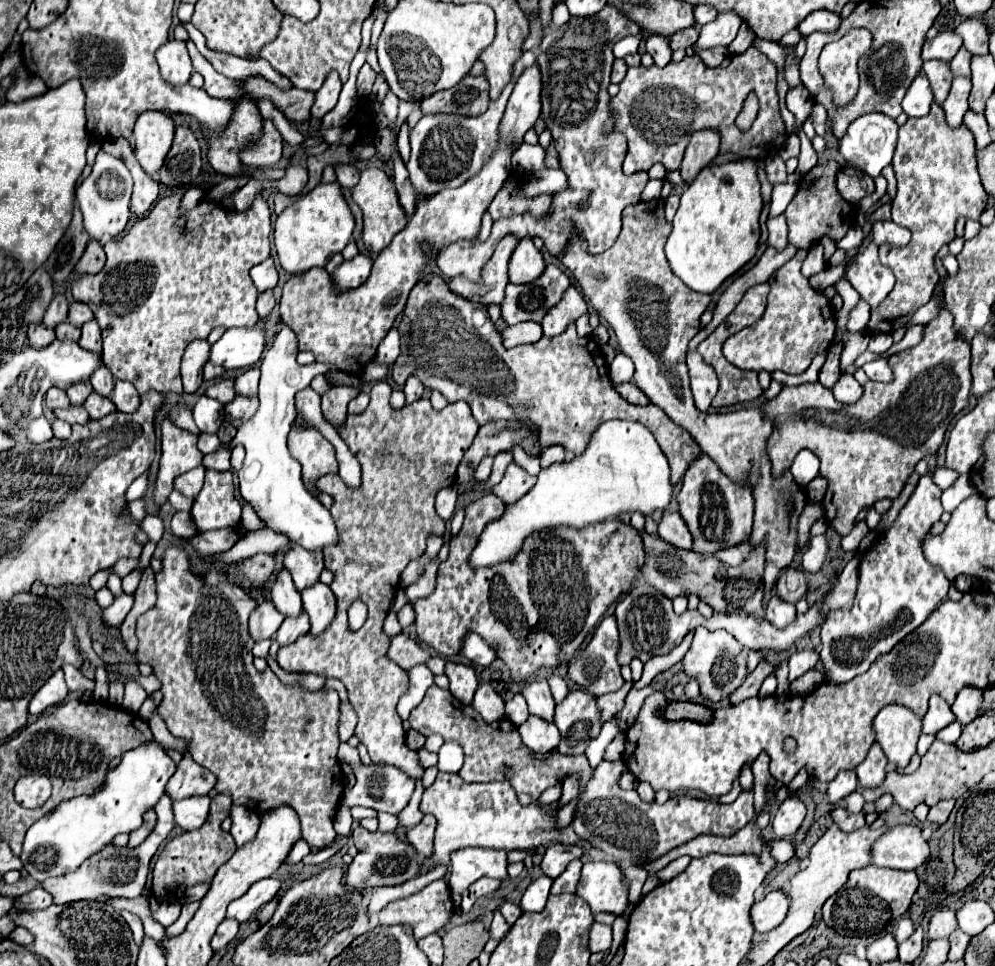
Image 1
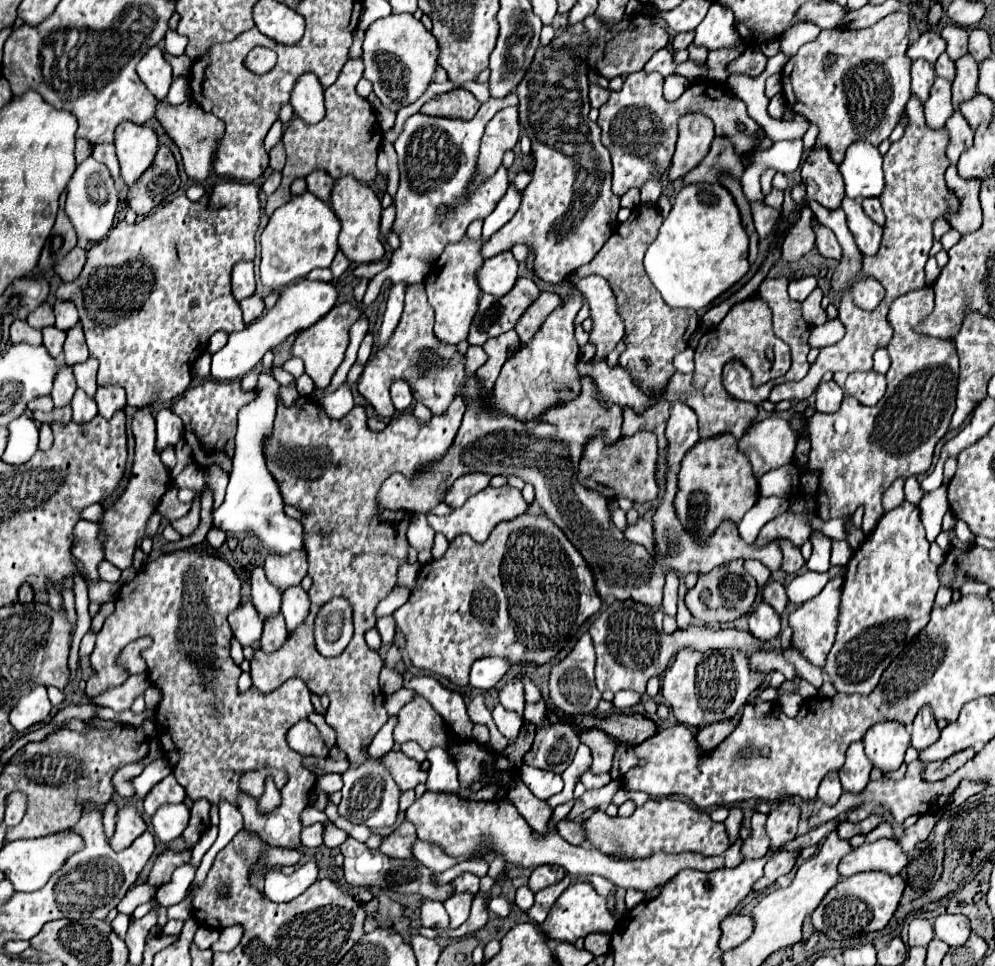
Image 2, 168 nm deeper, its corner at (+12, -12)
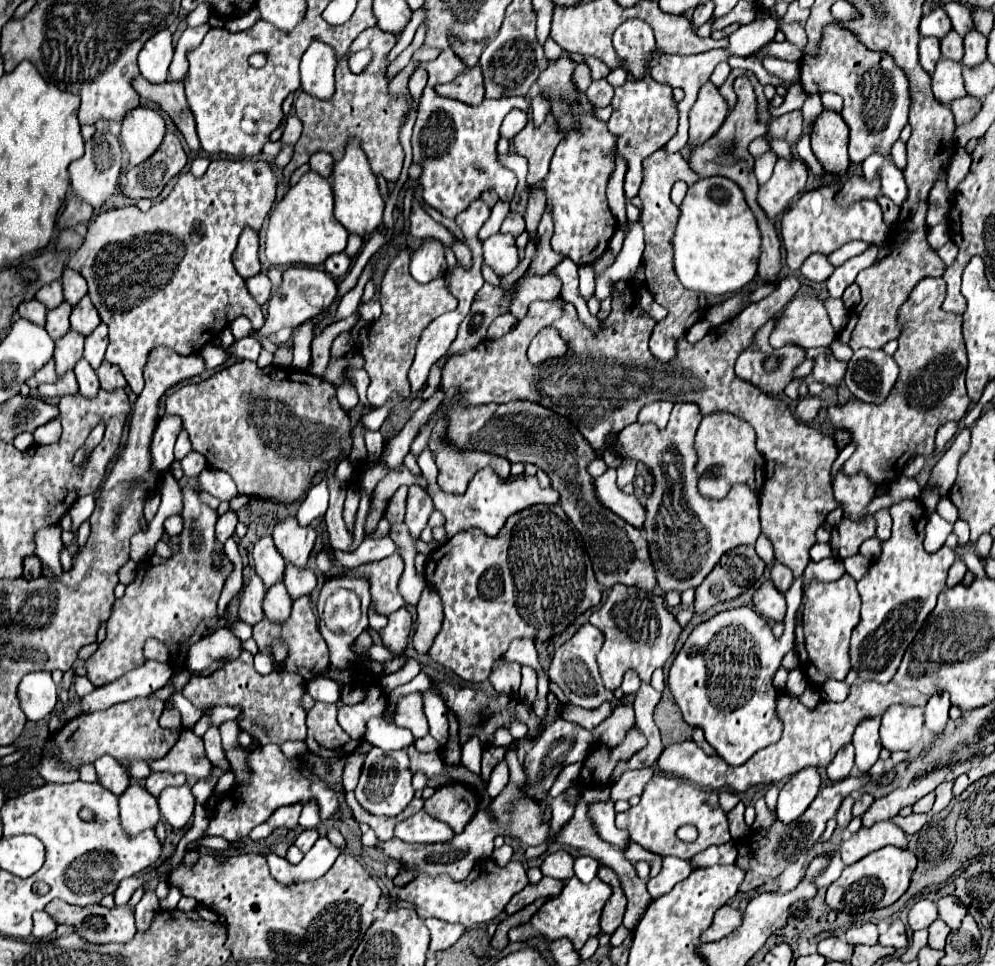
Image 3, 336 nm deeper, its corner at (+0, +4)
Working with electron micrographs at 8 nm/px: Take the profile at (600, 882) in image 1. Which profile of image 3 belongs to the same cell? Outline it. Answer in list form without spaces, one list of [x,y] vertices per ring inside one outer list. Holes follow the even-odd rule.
[[[573,876],[571,880],[565,882],[565,888],[561,892],[561,896],[547,900],[535,914],[533,918],[519,926],[509,930],[508,938],[510,943],[515,940],[527,940],[529,936],[543,936],[547,940],[557,940],[557,938],[569,938],[573,942],[573,946],[577,950],[583,948],[583,944],[587,942],[589,936],[597,936],[599,930],[599,916],[603,906],[607,904],[607,900],[611,898],[613,890],[609,884],[605,884],[601,878],[593,878],[589,884],[583,884],[577,876]]]

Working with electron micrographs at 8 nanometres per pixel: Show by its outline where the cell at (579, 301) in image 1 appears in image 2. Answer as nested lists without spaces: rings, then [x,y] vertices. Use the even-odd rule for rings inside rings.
[[[541,292],[539,298],[525,310],[521,320],[515,324],[515,332],[523,344],[527,344],[539,326],[545,322],[545,318],[561,304],[561,298],[553,292]]]

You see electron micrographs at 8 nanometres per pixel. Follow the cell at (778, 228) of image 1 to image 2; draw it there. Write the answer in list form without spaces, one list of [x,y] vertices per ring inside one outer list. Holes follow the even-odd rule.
[[[751,202],[751,214],[753,214],[753,222],[755,222],[755,228],[757,228],[757,234],[761,240],[775,228],[775,224],[779,222],[779,216],[781,216],[779,210],[775,210],[763,202]]]

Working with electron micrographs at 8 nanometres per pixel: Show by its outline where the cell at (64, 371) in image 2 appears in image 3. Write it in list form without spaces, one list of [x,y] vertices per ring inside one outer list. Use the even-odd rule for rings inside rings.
[[[69,330],[61,340],[55,342],[55,366],[59,376],[73,370],[77,360],[83,358],[83,340],[85,338],[81,334]]]

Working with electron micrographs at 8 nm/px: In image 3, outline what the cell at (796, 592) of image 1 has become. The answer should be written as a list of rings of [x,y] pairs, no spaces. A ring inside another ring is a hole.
[[[775,564],[773,570],[771,570],[771,580],[785,594],[791,588],[791,584],[793,584],[793,574],[783,564]]]

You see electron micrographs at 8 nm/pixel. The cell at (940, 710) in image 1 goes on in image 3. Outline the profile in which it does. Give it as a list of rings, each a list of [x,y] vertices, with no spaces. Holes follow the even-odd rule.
[[[933,694],[925,706],[925,726],[931,734],[941,734],[949,722],[949,694]]]

